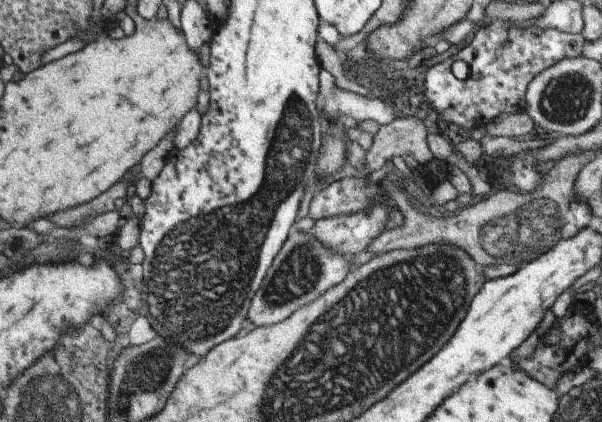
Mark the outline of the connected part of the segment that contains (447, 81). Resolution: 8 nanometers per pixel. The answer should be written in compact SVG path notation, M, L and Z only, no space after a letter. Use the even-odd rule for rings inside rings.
M484 18L469 44L425 71L425 101L431 112L435 112L437 118L446 124L470 131L485 127L499 114L525 112L526 88L531 79L555 62L581 55L584 43L581 33L559 32L555 28L539 30L529 24L523 26L519 22ZM455 60L469 66L469 76L463 80L458 80L451 73L450 66Z

